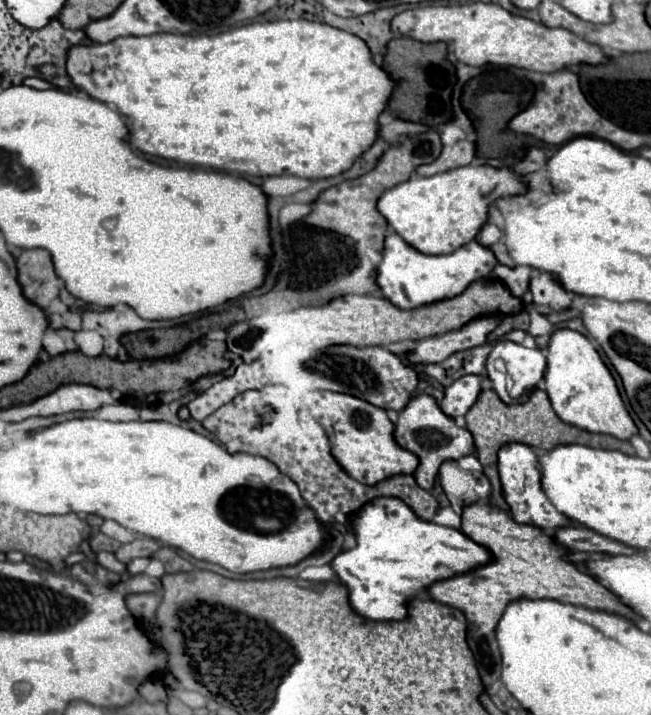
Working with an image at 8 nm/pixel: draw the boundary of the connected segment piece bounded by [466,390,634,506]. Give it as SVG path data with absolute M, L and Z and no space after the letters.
M484 390L478 398L478 402L470 408L470 412L466 414L466 426L470 428L474 442L476 442L476 450L478 450L478 460L484 466L484 474L488 476L490 484L492 484L492 496L490 502L494 506L498 506L498 502L502 502L502 484L498 478L498 450L502 444L508 442L520 442L520 444L528 444L534 448L556 448L558 444L590 444L594 448L618 448L620 452L626 452L628 456L634 454L634 448L630 442L618 440L614 436L592 436L590 432L582 432L580 428L574 428L570 424L562 424L562 420L558 420L558 416L554 416L550 398L546 396L546 392L542 390L534 390L532 398L526 404L520 406L506 406L498 394L494 390Z

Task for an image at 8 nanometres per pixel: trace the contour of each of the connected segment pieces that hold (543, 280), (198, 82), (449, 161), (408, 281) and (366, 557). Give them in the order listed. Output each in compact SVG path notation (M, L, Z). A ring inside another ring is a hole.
M534 272L530 280L530 290L532 290L532 302L536 306L544 306L554 312L570 308L574 300L574 294L564 290L562 284L548 272Z
M276 20L276 22L252 22L246 26L238 26L228 32L220 32L214 36L190 36L190 34L152 34L152 36L126 36L116 38L108 44L90 44L90 46L76 46L68 52L68 74L72 82L86 90L92 98L114 104L118 112L130 124L130 140L132 144L152 156L160 156L174 162L184 162L192 166L206 166L216 168L222 172L236 172L248 176L282 176L292 174L300 178L332 178L340 172L346 172L366 148L374 140L378 140L378 116L386 110L392 90L396 82L392 76L374 64L372 52L368 44L340 28L332 28L322 22L308 22L300 20Z
M460 140L454 146L444 146L442 156L432 164L426 164L416 170L418 176L434 176L440 172L448 172L458 166L468 166L476 156L476 144L470 140Z
M390 232L386 236L382 264L378 266L378 286L392 304L400 308L418 308L426 304L434 304L438 300L446 300L446 296L458 296L464 292L474 280L482 276L490 276L494 266L498 264L494 252L476 240L458 248L452 254L444 256L428 256L418 252L414 246L406 244L402 236Z
M382 496L372 500L362 508L362 512L358 512L358 516L354 516L352 526L356 532L358 546L340 552L330 566L336 570L338 578L346 584L352 608L368 620L406 620L410 600L420 592L424 592L426 588L430 588L434 582L472 572L474 568L480 568L482 564L494 560L492 552L486 546L470 540L462 530L422 520L406 502L398 498Z

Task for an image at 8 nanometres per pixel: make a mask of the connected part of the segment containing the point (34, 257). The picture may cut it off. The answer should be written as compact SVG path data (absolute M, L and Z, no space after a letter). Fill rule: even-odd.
M44 248L22 250L18 256L18 280L24 288L24 296L40 308L48 308L60 290L60 278L54 270L52 256Z

